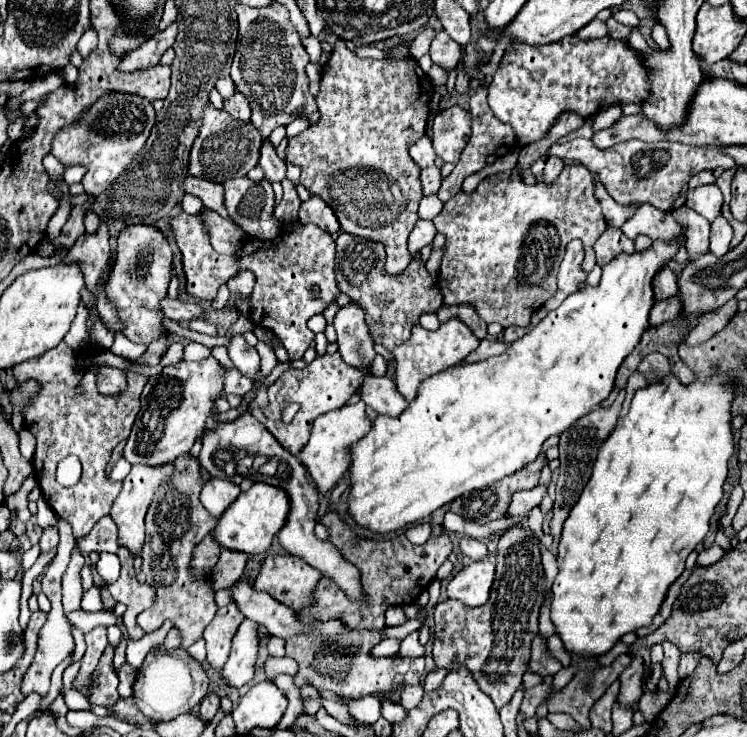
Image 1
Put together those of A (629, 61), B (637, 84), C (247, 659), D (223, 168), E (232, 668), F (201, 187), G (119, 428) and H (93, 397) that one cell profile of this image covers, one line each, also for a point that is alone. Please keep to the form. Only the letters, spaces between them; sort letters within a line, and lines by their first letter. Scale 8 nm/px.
A B
C E
D
F
G H

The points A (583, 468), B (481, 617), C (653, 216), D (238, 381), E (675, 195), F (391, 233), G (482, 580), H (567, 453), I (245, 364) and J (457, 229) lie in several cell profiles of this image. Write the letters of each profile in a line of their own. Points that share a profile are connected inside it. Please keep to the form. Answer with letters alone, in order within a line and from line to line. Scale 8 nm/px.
A H
B
C
D
E
F
G
I
J

